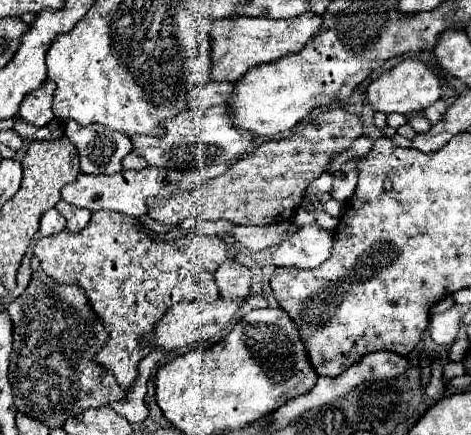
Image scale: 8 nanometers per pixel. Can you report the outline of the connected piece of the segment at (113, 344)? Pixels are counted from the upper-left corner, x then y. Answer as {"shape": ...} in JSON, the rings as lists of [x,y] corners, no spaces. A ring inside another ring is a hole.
{"shape":[[[98,210],[92,212],[90,224],[80,232],[60,232],[48,238],[40,238],[34,246],[34,254],[48,278],[56,284],[76,284],[84,288],[90,308],[108,330],[106,344],[94,354],[94,362],[112,372],[118,386],[130,392],[138,378],[138,364],[146,358],[154,346],[148,336],[154,334],[156,324],[164,318],[168,308],[180,300],[216,300],[218,286],[214,282],[216,268],[226,260],[226,242],[216,236],[184,236],[176,240],[156,240],[150,230],[134,216]]]}

